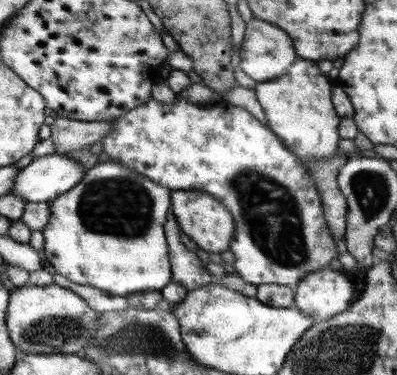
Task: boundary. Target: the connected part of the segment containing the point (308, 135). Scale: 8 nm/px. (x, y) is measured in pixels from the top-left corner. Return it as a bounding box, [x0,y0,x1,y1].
[254,61,342,166]

